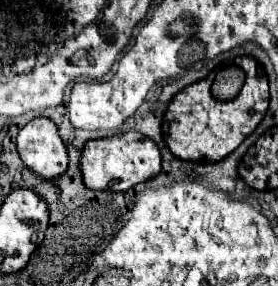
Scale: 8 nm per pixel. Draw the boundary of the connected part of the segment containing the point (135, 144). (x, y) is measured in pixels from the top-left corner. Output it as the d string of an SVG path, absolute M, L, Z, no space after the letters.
M125 133L105 139L87 141L81 155L81 173L89 189L109 189L127 191L133 185L155 177L161 171L161 151L153 139L141 137L139 133Z

